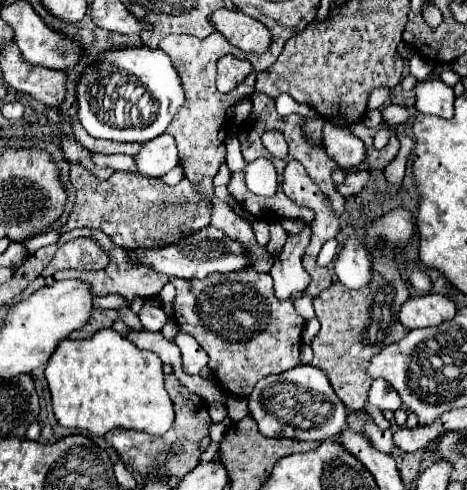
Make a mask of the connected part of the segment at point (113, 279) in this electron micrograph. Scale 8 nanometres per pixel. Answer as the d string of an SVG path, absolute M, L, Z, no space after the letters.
M88 228L75 229L69 231L69 234L63 234L63 244L78 237L91 237L99 242L99 246L105 250L105 254L109 256L109 264L105 270L99 270L99 272L79 272L79 270L63 270L63 272L57 272L53 278L55 280L67 280L67 278L73 278L73 280L81 280L81 282L87 282L91 286L91 292L95 296L105 296L105 294L119 294L123 296L127 302L133 302L135 298L157 298L161 288L169 282L167 276L159 274L159 272L153 272L151 268L143 268L143 266L131 266L129 260L127 260L127 254L123 248L115 246L103 232L97 230L91 230Z

